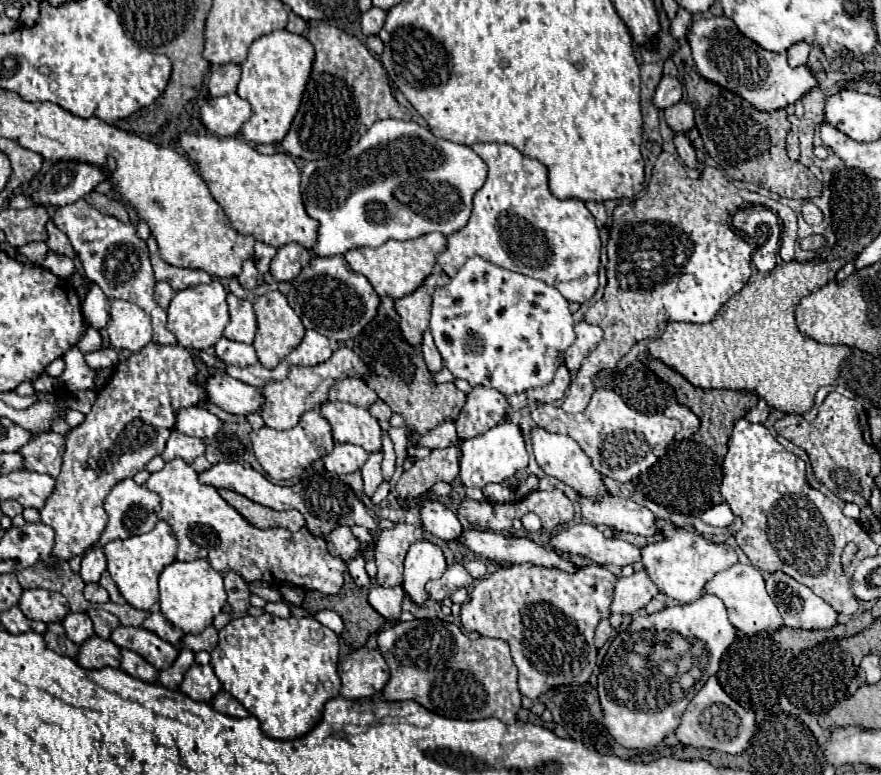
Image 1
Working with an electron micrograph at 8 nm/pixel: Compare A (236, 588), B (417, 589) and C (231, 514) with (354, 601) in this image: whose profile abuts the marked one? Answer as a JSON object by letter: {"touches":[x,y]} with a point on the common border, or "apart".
{"A":"apart","B":"apart","C":{"touches":[330,594]}}

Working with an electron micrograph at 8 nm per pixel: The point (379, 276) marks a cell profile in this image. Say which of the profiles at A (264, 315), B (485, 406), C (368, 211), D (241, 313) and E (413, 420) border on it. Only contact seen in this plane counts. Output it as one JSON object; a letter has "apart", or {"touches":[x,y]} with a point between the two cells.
{"A":"apart","B":"apart","C":{"touches":[395,239]},"D":"apart","E":{"touches":[388,296]}}

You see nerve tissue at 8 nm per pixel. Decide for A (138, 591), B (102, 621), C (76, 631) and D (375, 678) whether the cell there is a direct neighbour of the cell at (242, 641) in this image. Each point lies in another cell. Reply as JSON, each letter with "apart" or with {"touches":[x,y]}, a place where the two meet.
{"A":"apart","B":"apart","C":"apart","D":{"touches":[339,679]}}

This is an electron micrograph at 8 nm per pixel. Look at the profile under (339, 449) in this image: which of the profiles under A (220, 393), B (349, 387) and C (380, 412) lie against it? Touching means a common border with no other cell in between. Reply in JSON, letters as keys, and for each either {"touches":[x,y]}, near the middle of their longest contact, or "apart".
{"A":"apart","B":"apart","C":"apart"}

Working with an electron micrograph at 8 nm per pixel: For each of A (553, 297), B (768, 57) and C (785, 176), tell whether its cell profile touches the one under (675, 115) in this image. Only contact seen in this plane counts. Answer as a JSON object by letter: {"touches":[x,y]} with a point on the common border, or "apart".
{"A":"apart","B":"apart","C":{"touches":[692,109]}}

